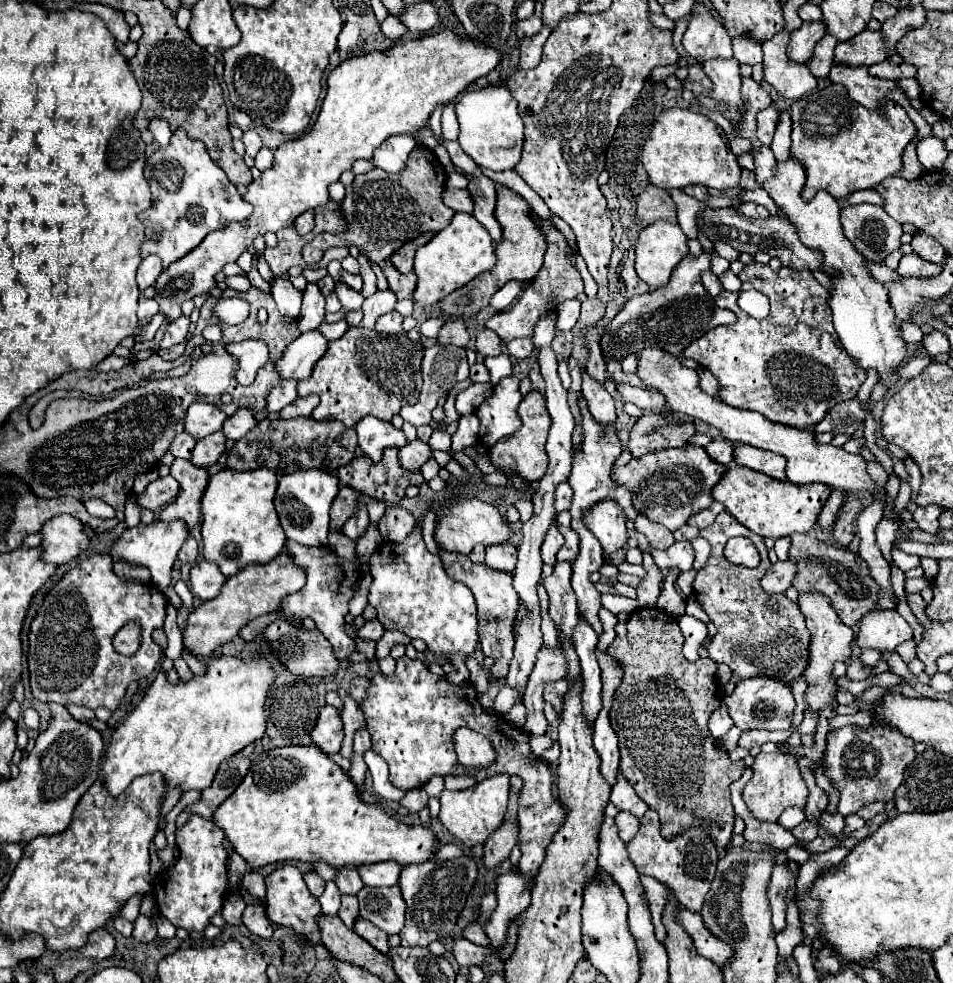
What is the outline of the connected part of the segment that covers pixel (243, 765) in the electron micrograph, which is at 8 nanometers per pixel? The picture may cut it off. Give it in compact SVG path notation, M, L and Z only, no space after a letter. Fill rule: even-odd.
M247 746L247 748L243 748L243 752L237 752L235 756L231 756L229 760L225 760L219 766L219 772L217 772L213 784L207 790L201 792L201 800L195 802L195 804L191 804L191 806L187 806L185 810L211 820L213 810L221 802L225 802L235 792L235 788L241 784L243 776L249 770L251 754L253 754L253 746Z

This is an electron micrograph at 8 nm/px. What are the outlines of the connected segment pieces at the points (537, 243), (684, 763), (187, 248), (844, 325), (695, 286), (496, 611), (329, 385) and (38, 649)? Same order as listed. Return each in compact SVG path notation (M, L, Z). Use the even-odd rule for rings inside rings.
M501 186L501 190L497 192L497 208L495 208L495 218L499 220L499 226L503 228L503 236L499 240L499 244L495 244L495 254L497 254L497 266L491 272L483 272L479 274L475 280L471 280L467 286L455 290L453 294L449 294L443 302L439 302L441 312L449 314L451 318L463 318L463 316L475 316L479 310L483 310L489 302L489 298L493 296L495 290L503 288L503 284L511 282L511 280L519 280L519 282L529 282L543 266L543 254L545 254L545 238L541 234L541 230L535 226L535 222L529 218L529 204L525 202L525 198L521 198L519 194L515 194L513 190ZM467 294L471 296L471 304L469 306L457 306L457 300Z
M637 608L635 612L629 614L627 618L627 636L625 638L615 638L615 642L607 648L607 654L613 656L617 660L617 664L621 664L621 670L623 670L623 680L619 684L619 688L615 690L615 696L613 696L613 704L611 704L611 710L609 710L609 720L611 720L611 726L619 738L619 754L621 754L621 774L631 782L631 786L635 788L637 796L651 808L659 814L661 818L661 836L665 840L669 838L675 838L679 834L683 834L683 830L689 828L687 822L683 820L693 820L691 826L695 824L705 824L709 826L709 832L711 832L711 840L715 840L715 846L717 846L717 852L725 852L727 844L731 842L731 836L733 836L733 820L735 820L735 814L733 814L733 806L731 806L731 798L729 798L729 786L743 774L745 770L745 764L743 762L731 762L729 756L721 750L715 748L715 738L711 736L709 728L707 728L707 720L711 716L711 712L715 708L719 708L721 700L719 700L719 690L717 690L717 682L715 682L715 670L717 670L717 662L709 660L709 658L701 658L697 662L689 662L683 652L681 652L681 644L683 642L683 634L679 630L679 624L677 624L677 618L665 614L663 610L659 608Z
M183 128L173 132L169 146L161 146L149 156L145 176L151 186L153 204L147 212L139 214L145 226L141 252L145 256L159 256L163 268L187 256L209 232L221 230L229 222L245 222L253 212L251 204L241 198L237 186L231 184L227 174L211 160L205 144L189 138Z
M789 158L787 162L777 162L777 172L773 178L765 182L765 190L775 200L779 208L783 208L789 214L791 224L799 228L799 238L809 248L819 248L823 252L825 270L837 276L833 278L835 292L831 294L829 306L833 310L833 324L839 334L839 340L843 348L857 360L857 364L865 370L877 368L879 380L885 382L889 388L897 382L897 376L891 374L907 354L905 342L901 332L895 328L895 312L887 298L887 288L871 278L869 270L865 268L863 256L853 248L853 244L843 236L841 218L839 218L839 204L829 192L817 192L817 196L811 202L803 202L801 188L805 184L803 178L805 168Z
M703 252L697 258L687 256L679 264L679 268L675 268L667 286L627 300L627 304L623 304L619 314L601 330L599 344L603 350L605 362L611 362L611 360L621 362L629 354L635 354L649 346L667 350L679 358L681 352L689 346L689 342L701 338L705 332L717 326L733 324L737 316L731 310L723 310L715 306L713 296L707 294L707 290L699 280L699 274L709 268L711 268L711 254Z
M439 550L441 562L445 572L457 580L463 582L475 596L477 600L477 618L479 618L479 644L483 648L483 654L493 658L495 664L489 668L491 680L501 680L507 676L507 668L511 664L511 652L513 652L513 634L511 634L511 626L513 626L513 618L517 612L517 592L511 586L513 574L511 572L497 572L493 568L489 568L487 564L473 564L469 560L469 556L465 554L457 554L457 552L447 552L447 550Z
M361 326L349 328L339 340L329 342L327 352L317 360L309 380L303 380L297 384L297 392L301 398L309 394L317 394L321 398L319 406L311 414L313 420L339 420L347 428L353 428L363 416L371 414L371 416L377 416L379 420L391 422L393 414L397 414L405 404L415 404L419 400L419 392L423 384L419 374L421 358L423 358L423 348L415 352L405 334L383 336L375 330L367 330Z
M93 554L83 558L73 570L69 570L55 588L47 594L43 606L39 608L37 618L31 624L29 632L29 674L31 674L31 690L33 696L41 702L57 702L57 704L77 704L87 706L91 710L103 706L115 710L121 706L127 686L141 678L147 678L155 666L161 662L161 648L153 642L151 632L163 626L165 620L165 596L153 584L135 584L125 578L119 578L113 572L113 560L109 554ZM139 620L143 628L141 648L133 656L121 656L113 648L113 636L117 630L129 622Z

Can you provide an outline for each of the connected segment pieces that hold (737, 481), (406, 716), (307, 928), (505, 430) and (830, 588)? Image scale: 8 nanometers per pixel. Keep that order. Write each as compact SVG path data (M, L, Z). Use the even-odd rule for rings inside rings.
M745 466L729 468L721 476L719 484L711 488L713 500L721 502L733 518L763 538L783 538L791 536L793 532L809 532L815 526L823 502L829 498L829 494L831 488L827 488L827 484L797 486L791 482L779 482L755 470L747 470Z
M407 656L397 660L397 670L391 676L375 674L369 682L365 698L359 702L359 708L365 716L365 728L371 734L371 750L377 752L389 766L389 780L393 786L401 790L413 790L427 784L433 776L447 774L469 774L475 776L477 782L483 778L491 778L495 774L517 774L523 778L525 786L519 796L519 846L521 860L517 864L519 872L531 880L535 880L537 870L543 862L545 848L555 834L555 828L563 822L565 810L559 804L557 796L553 796L553 774L549 766L535 758L527 746L527 732L509 726L503 718L487 714L471 684L455 686L445 678L437 678L431 674L423 662L409 660ZM467 726L475 732L481 732L489 738L493 748L497 750L497 760L489 764L489 768L461 768L453 750L451 736L457 728Z
M285 864L283 868L279 868L271 876L267 876L265 882L267 882L265 908L267 908L267 916L269 916L271 922L281 924L281 926L289 926L297 934L303 934L303 936L311 936L311 934L315 934L319 930L317 922L315 922L315 916L321 912L319 902L317 902L317 898L311 896L301 872L295 866Z
M514 375L503 378L495 386L493 396L477 408L477 416L481 420L479 438L483 444L493 446L497 440L511 436L513 432L517 432L517 428L521 428L521 420L517 414L517 406L521 400L519 378Z
M793 534L791 540L793 544L791 544L789 560L797 562L797 576L793 580L793 586L799 592L817 590L829 596L841 622L847 626L855 626L865 614L869 614L877 606L879 584L871 578L869 566L865 564L865 560L861 560L849 550L841 550L833 544L813 540L807 534Z

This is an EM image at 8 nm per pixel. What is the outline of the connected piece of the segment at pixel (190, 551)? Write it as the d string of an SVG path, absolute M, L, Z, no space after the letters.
M189 536L183 544L183 548L179 550L179 560L181 562L195 562L199 556L199 546L197 546L197 540L193 536Z

